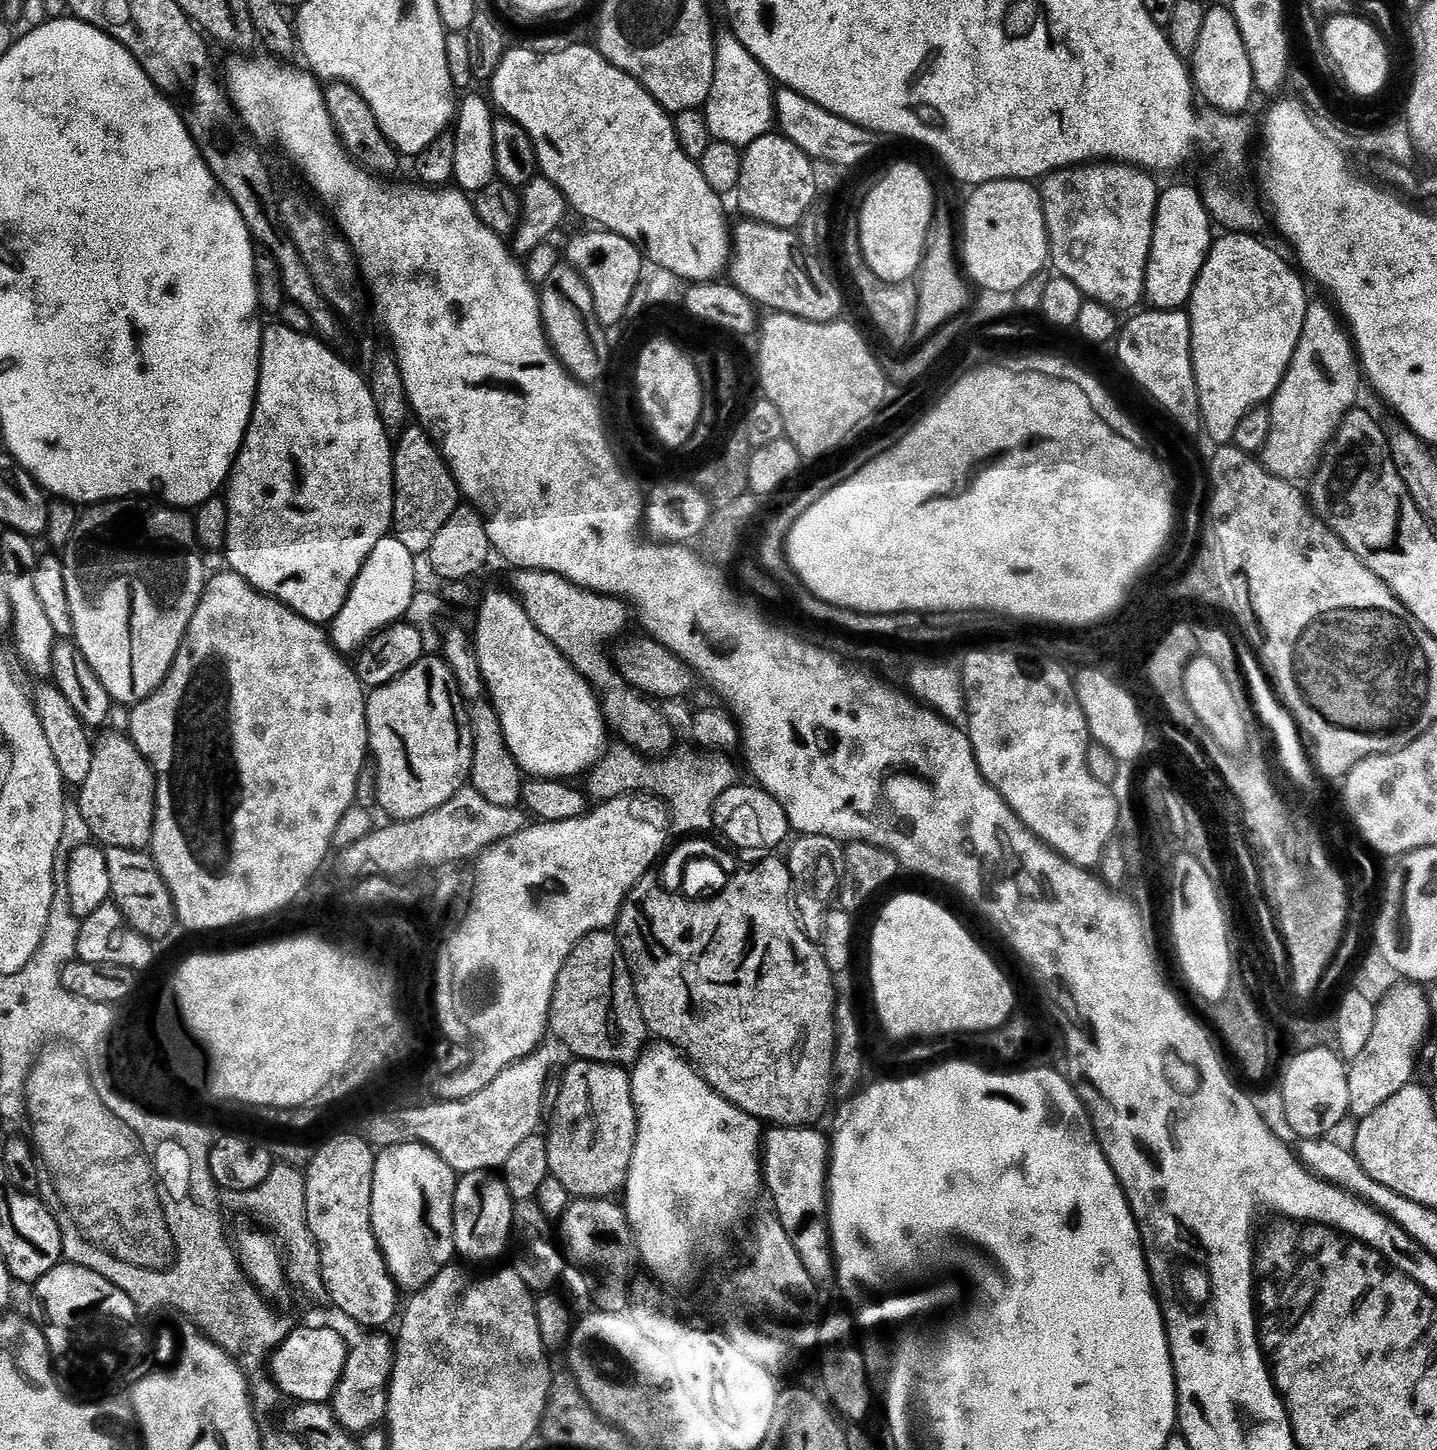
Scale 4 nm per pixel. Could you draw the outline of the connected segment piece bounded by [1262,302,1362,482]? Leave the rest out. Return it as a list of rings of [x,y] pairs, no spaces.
[[[1316,302],[1309,303],[1308,313],[1306,314],[1306,322],[1304,323],[1304,330],[1302,332],[1302,338],[1300,339],[1298,350],[1294,358],[1292,359],[1292,365],[1289,368],[1289,372],[1282,382],[1282,386],[1276,391],[1276,395],[1272,397],[1270,401],[1270,407],[1272,409],[1272,430],[1270,432],[1270,438],[1266,442],[1264,451],[1262,453],[1262,463],[1268,471],[1273,472],[1274,475],[1282,477],[1284,480],[1290,480],[1293,482],[1300,482],[1300,479],[1311,477],[1315,473],[1319,463],[1324,458],[1325,452],[1328,450],[1329,444],[1332,443],[1336,432],[1340,429],[1340,423],[1344,420],[1344,415],[1347,412],[1352,411],[1357,407],[1358,401],[1356,400],[1360,396],[1360,380],[1362,384],[1362,369],[1359,359],[1356,354],[1355,343],[1341,317],[1338,315],[1337,309],[1333,307],[1331,303],[1323,302],[1324,304],[1316,304]]]

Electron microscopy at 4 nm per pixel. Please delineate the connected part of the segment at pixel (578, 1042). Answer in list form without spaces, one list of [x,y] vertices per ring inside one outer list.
[[[611,931],[592,932],[576,943],[576,949],[572,951],[558,974],[558,982],[552,995],[552,1008],[548,1012],[548,1026],[551,1035],[563,1044],[573,1057],[593,1060],[599,1064],[635,1065],[641,1049],[649,1043],[650,1033],[642,1018],[636,987],[632,981],[632,971],[628,968],[620,941]]]

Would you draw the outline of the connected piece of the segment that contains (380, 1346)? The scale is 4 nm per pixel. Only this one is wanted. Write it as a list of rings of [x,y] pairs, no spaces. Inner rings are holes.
[[[366,1334],[357,1344],[353,1343],[348,1349],[346,1366],[342,1370],[342,1378],[334,1390],[330,1401],[332,1413],[336,1415],[336,1421],[343,1428],[353,1434],[363,1434],[379,1429],[385,1423],[388,1414],[388,1387],[392,1381],[392,1371],[396,1361],[396,1349],[391,1339],[387,1340],[384,1334]]]

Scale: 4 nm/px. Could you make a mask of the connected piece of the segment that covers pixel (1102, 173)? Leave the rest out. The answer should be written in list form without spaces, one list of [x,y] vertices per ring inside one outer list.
[[[1089,162],[1052,172],[1043,177],[1038,188],[1048,226],[1051,267],[1059,275],[1074,282],[1074,286],[1078,286],[1078,290],[1082,290],[1087,299],[1097,300],[1120,314],[1139,309],[1139,304],[1143,305],[1146,300],[1144,283],[1152,249],[1158,195],[1158,187],[1151,179],[1155,180],[1145,169],[1131,164]]]

